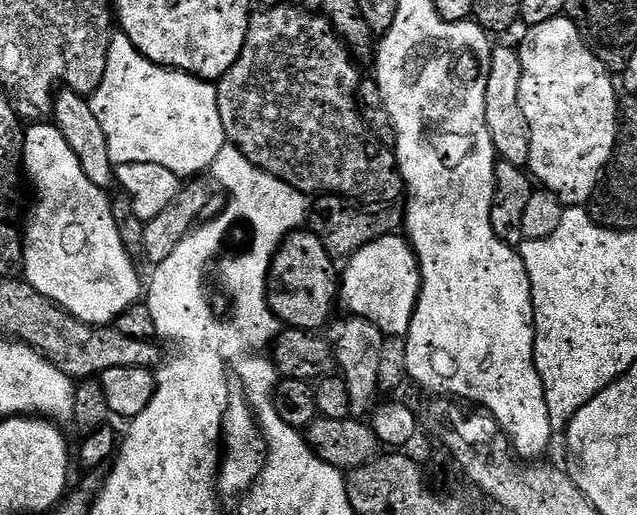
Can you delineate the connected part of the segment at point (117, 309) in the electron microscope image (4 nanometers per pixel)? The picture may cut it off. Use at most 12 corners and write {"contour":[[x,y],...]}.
{"contour":[[50,122],[25,129],[38,201],[25,283],[113,325],[142,284],[111,197]]}

